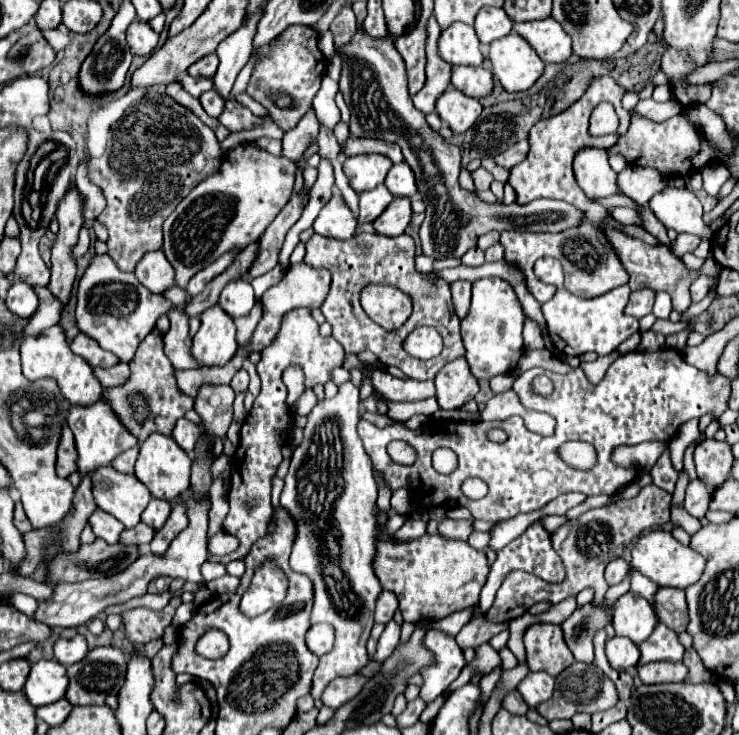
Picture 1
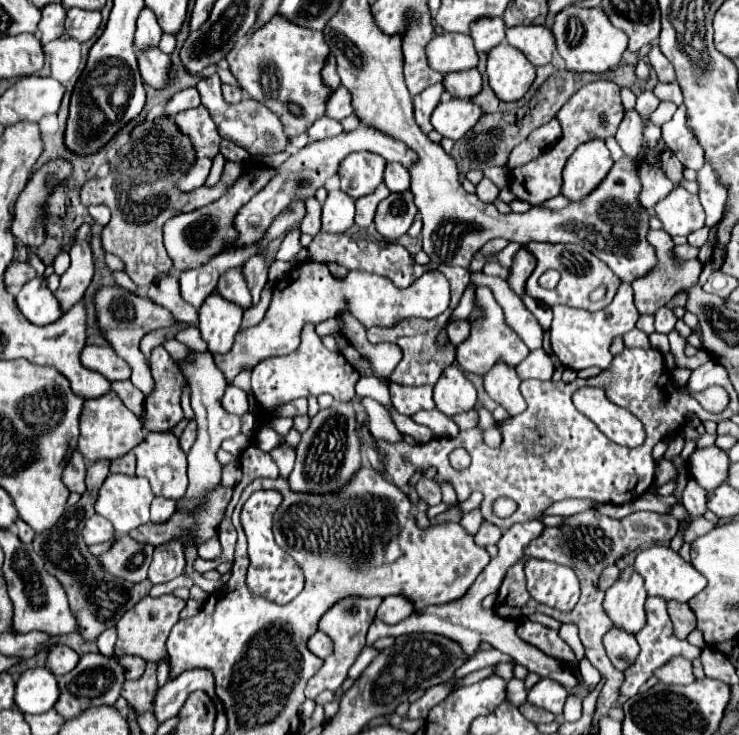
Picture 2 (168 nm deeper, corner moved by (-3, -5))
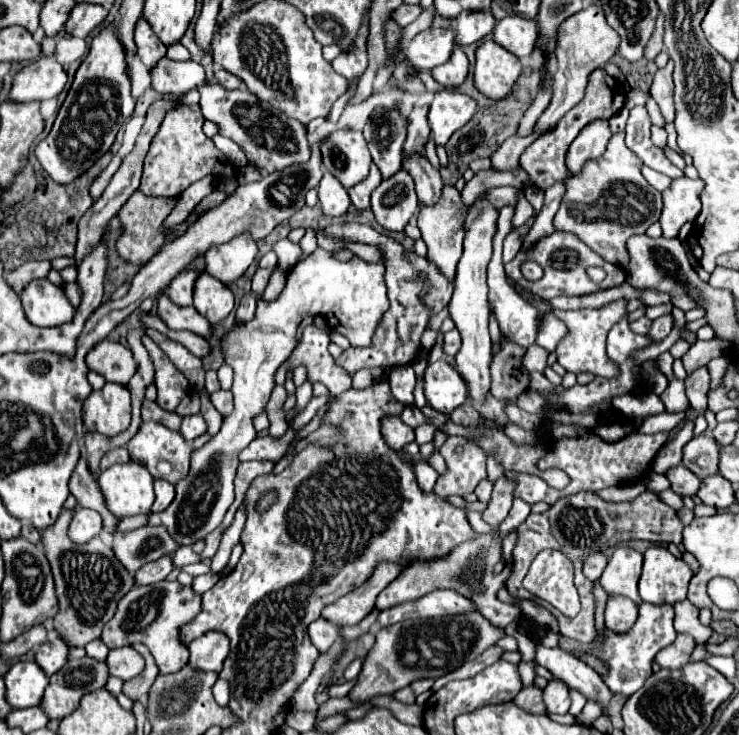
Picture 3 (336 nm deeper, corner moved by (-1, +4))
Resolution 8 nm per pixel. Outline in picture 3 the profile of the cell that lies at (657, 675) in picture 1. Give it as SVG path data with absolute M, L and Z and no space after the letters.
M678 634L678 638L662 648L658 654L656 654L656 662L660 664L660 668L668 668L668 670L678 670L678 668L684 668L688 662L690 662L690 654L696 646L694 640L690 640L692 636L686 636L686 634Z

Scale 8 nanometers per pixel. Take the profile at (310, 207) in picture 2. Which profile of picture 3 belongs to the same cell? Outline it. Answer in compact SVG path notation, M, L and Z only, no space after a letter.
M306 228L306 234L304 234L304 238L300 240L300 246L302 246L302 250L304 250L304 256L302 256L302 258L306 258L310 252L314 252L314 250L318 248L318 244L316 244L316 230Z

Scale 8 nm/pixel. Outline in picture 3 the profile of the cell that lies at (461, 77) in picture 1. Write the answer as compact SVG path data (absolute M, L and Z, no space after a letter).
M456 46L450 60L438 68L432 70L432 76L436 82L440 82L444 88L458 88L466 76L468 76L468 68L470 62L466 58L466 54Z

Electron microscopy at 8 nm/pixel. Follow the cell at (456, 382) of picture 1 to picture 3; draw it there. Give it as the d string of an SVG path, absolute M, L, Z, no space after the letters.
M438 360L424 372L424 394L434 410L450 414L454 408L466 402L468 388L456 368L444 360Z

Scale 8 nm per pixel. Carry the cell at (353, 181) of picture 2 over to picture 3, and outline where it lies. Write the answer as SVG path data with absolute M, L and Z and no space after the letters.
M336 130L322 144L322 164L348 190L362 182L372 164L372 156L362 132Z

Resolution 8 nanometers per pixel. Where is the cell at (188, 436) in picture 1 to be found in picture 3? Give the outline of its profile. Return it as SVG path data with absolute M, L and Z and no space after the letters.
M192 414L192 416L186 416L186 418L182 420L180 434L184 436L184 440L192 442L194 438L202 436L206 430L208 430L208 426L206 426L206 420L202 418L202 414Z

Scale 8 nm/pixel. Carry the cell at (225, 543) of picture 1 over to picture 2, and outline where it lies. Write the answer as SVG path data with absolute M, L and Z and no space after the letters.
M214 537L212 541L206 541L204 545L198 547L198 557L202 559L218 559L220 557L220 541Z

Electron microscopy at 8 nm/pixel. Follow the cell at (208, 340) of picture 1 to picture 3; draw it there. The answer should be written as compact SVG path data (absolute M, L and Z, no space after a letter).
M204 272L194 286L194 306L214 326L232 312L234 294L220 280Z

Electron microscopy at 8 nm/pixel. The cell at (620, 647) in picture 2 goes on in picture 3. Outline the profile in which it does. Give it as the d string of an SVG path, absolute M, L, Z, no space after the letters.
M610 596L606 604L606 628L614 632L628 632L638 618L638 606L624 596Z

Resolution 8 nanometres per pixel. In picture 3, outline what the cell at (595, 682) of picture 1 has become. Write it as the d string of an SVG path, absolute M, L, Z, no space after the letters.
M536 686L522 688L514 698L514 704L530 714L546 714L546 706L542 702L542 690Z

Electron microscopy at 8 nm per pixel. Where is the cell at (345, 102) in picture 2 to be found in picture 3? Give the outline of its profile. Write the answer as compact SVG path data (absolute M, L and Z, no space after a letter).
M362 28L360 32L358 32L358 44L356 44L356 48L352 50L352 52L348 52L348 54L340 54L334 62L332 62L332 66L334 66L334 70L340 74L340 76L344 76L346 80L358 80L364 72L366 72L366 68L368 68L368 56L366 56L366 52L364 52L364 42L362 42L362 36L366 36L366 28Z

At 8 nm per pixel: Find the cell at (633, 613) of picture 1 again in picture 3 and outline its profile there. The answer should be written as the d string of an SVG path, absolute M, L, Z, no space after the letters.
M620 546L608 560L608 566L600 576L600 586L608 596L626 596L634 600L634 604L640 604L642 602L638 596L640 574L642 574L642 554L632 548Z

